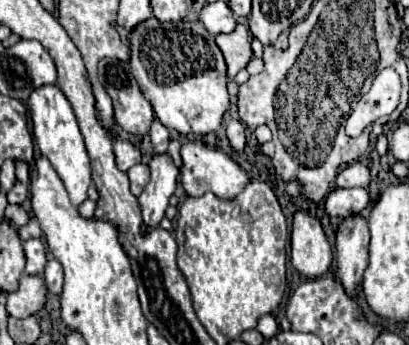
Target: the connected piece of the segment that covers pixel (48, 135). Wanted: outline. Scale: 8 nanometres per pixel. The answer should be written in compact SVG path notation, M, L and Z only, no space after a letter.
M48 84L48 86L36 88L30 94L28 108L30 108L30 118L32 118L32 128L34 128L34 140L40 152L52 162L54 170L62 178L72 204L74 206L82 204L86 200L86 190L92 184L90 158L88 158L88 152L84 150L84 138L80 134L80 128L78 128L78 122L76 122L76 116L68 98L62 94L62 90L56 84Z

